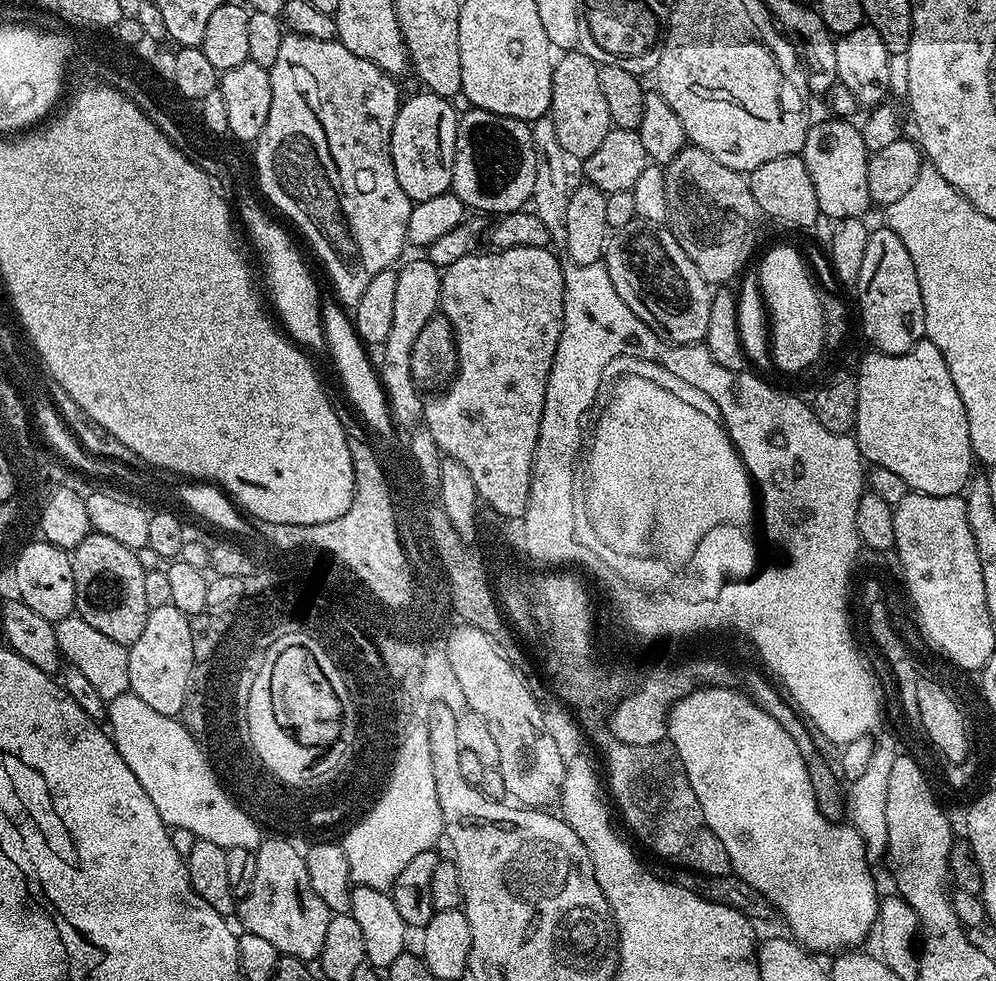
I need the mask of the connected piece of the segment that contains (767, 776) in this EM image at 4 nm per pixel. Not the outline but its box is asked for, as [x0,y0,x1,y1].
[667,687,881,954]

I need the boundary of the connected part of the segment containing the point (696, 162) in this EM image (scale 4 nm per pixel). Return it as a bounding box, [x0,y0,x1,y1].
[664,146,761,286]

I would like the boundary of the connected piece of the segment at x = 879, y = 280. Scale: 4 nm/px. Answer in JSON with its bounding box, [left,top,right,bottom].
[854,226,925,354]

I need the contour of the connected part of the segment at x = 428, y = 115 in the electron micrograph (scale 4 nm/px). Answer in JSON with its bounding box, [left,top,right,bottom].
[390,90,458,202]

